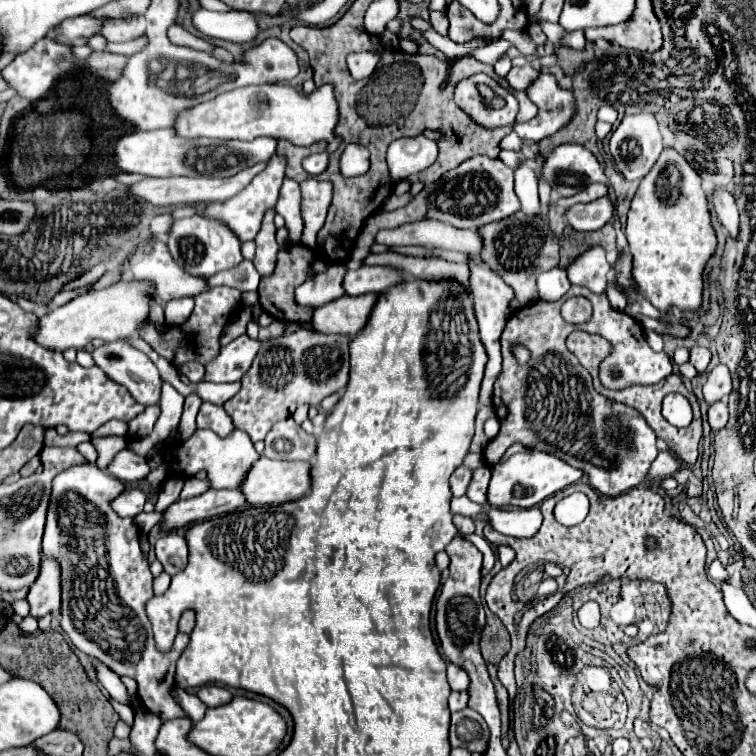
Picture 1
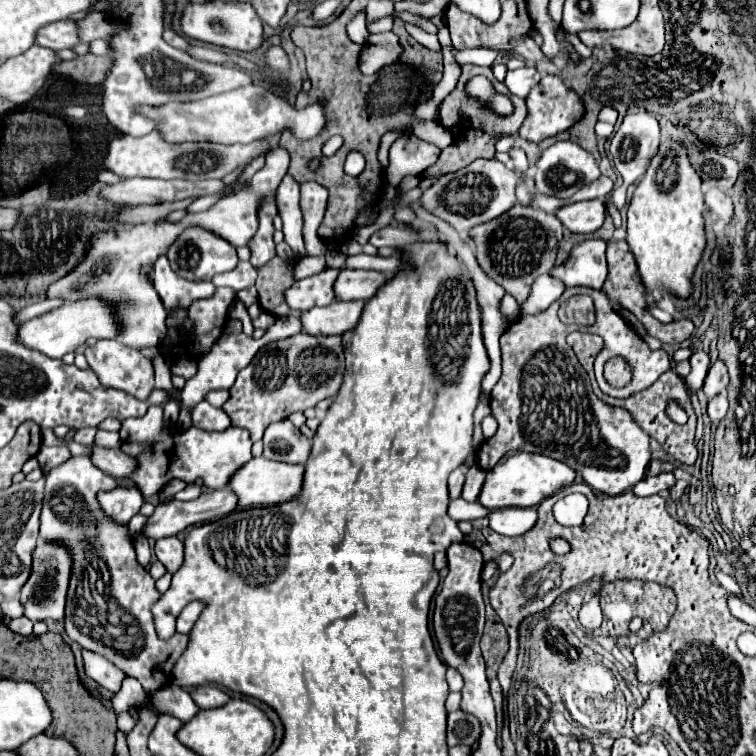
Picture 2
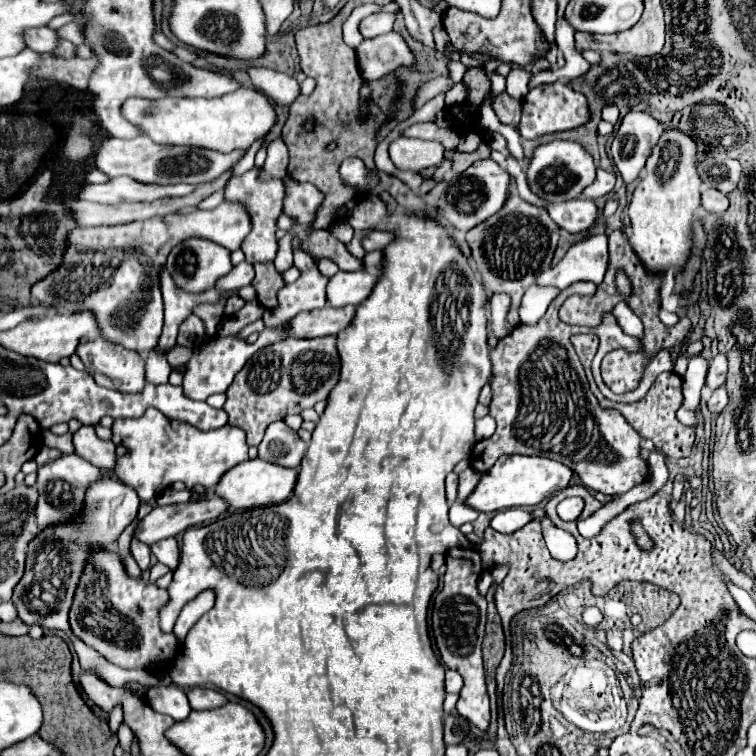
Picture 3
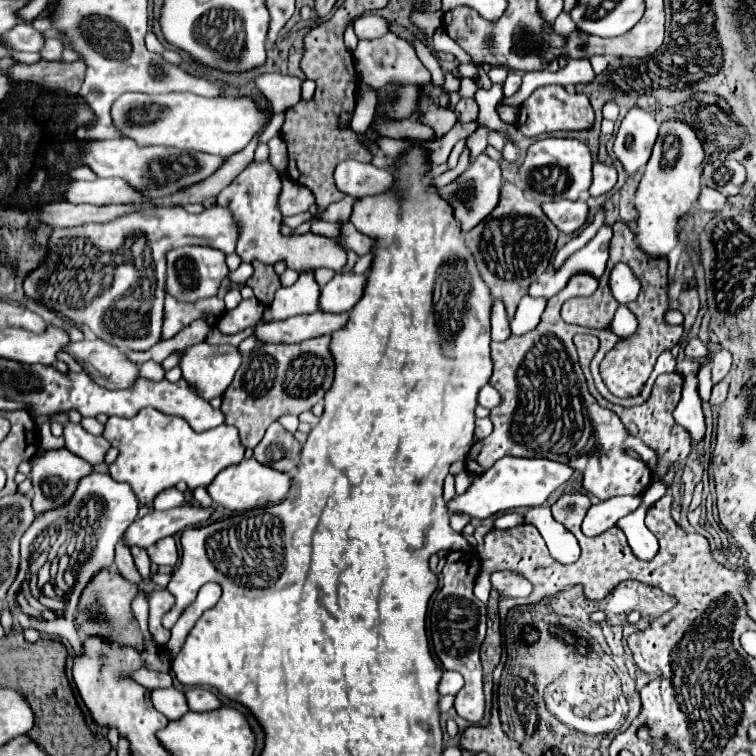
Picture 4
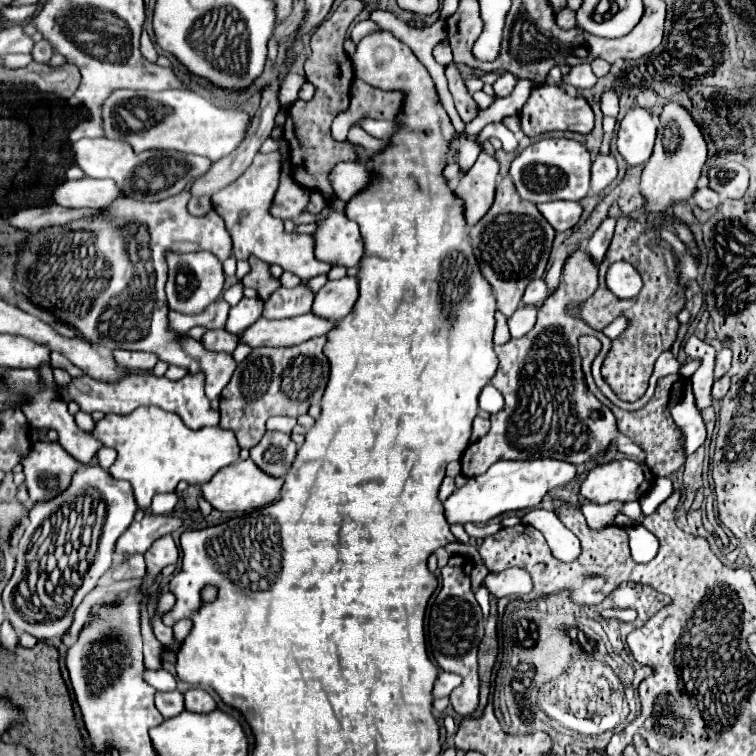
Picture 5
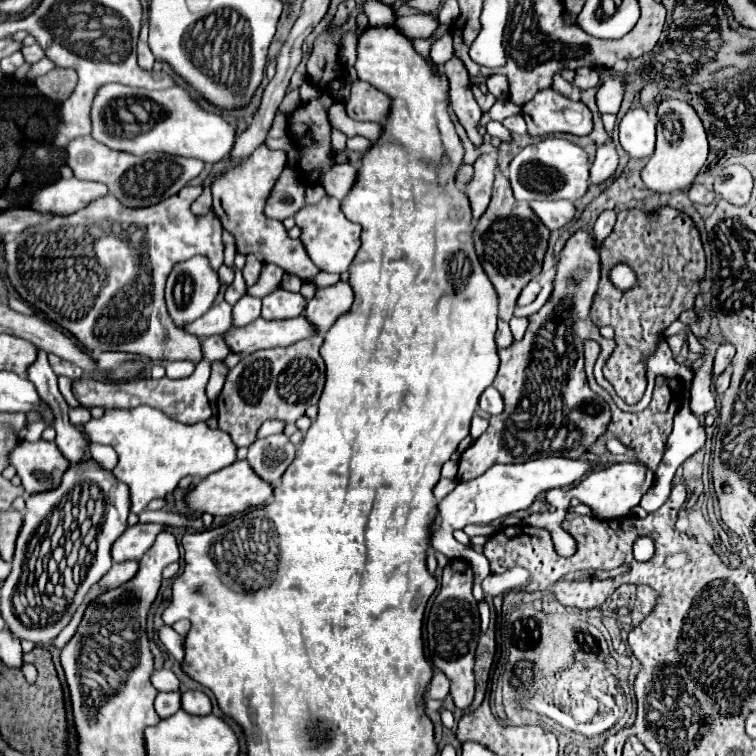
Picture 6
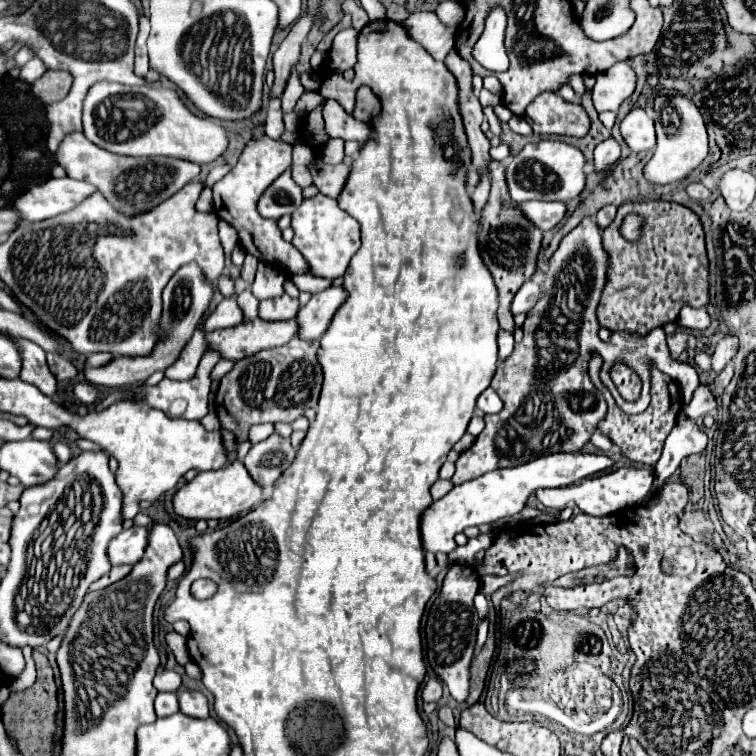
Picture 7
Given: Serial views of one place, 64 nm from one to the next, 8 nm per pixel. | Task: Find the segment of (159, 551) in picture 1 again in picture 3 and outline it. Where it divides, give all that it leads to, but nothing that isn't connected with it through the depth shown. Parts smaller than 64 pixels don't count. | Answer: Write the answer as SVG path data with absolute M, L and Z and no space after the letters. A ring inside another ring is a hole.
M166 538L158 544L152 544L150 550L152 550L152 554L156 556L158 562L164 562L166 566L172 566L172 570L176 570L178 560L180 560L180 550L178 550L178 544L176 544L176 538Z

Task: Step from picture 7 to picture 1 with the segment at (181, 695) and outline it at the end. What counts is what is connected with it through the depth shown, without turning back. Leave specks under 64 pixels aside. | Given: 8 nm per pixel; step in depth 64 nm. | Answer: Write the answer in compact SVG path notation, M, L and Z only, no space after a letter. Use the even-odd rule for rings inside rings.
M202 686L196 696L208 706L208 708L214 708L214 706L222 706L226 702L232 700L232 694L226 690L226 688L220 688L220 686Z

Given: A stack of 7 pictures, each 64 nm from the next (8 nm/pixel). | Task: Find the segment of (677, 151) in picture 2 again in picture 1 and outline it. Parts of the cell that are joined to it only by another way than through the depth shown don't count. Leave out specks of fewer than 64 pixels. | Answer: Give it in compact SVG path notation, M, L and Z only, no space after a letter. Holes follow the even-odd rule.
M672 146L664 148L648 176L642 178L634 198L632 206L628 210L628 222L626 222L626 238L630 252L634 256L634 282L638 286L638 292L646 296L658 310L664 314L670 314L672 308L678 310L696 310L702 304L702 270L706 260L712 256L716 248L716 234L710 226L710 214L708 214L708 200L700 186L700 176L696 170L686 162L682 154L678 154Z

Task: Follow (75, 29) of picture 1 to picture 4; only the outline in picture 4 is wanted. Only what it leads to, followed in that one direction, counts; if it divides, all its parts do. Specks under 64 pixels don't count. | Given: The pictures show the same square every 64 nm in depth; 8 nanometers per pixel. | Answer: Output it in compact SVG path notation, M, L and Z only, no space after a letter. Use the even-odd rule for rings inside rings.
M16 24L8 34L4 34L2 42L16 52L38 52L44 44L44 38L40 32L32 30L30 24Z

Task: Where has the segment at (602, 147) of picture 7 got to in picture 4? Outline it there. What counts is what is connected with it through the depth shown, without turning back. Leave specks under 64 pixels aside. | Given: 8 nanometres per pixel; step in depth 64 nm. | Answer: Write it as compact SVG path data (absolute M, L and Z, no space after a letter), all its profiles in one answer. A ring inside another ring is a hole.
M594 162L594 180L592 180L592 186L590 186L590 196L600 196L600 194L606 194L612 190L612 186L616 184L616 178L618 178L618 172L612 164L604 164L604 162Z

